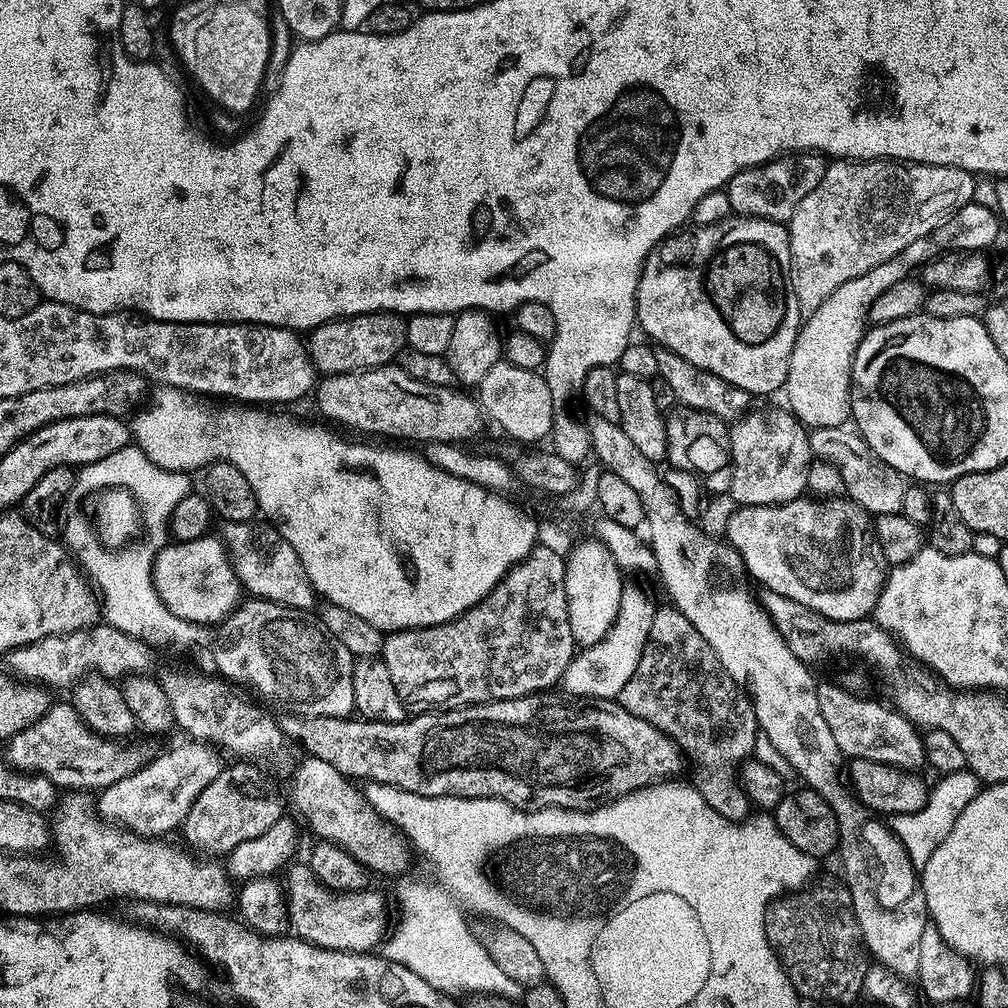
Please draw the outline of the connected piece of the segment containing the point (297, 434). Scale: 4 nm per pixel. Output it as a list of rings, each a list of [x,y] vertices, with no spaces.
[[[156,386],[153,389],[146,403],[130,420],[130,436],[135,447],[140,448],[142,454],[150,458],[150,462],[171,472],[195,473],[195,468],[203,469],[210,458],[228,460],[234,466],[238,466],[238,470],[242,470],[242,475],[246,477],[246,482],[250,482],[250,490],[254,490],[256,507],[262,513],[263,519],[278,529],[282,538],[290,542],[290,546],[294,546],[294,554],[298,554],[298,562],[302,562],[302,570],[306,570],[312,583],[312,591],[317,597],[324,599],[325,596],[328,604],[342,606],[342,610],[358,614],[358,618],[370,622],[370,626],[374,626],[382,634],[399,632],[401,628],[429,628],[458,618],[463,612],[482,602],[482,598],[486,598],[486,594],[490,594],[490,590],[498,586],[500,579],[537,547],[537,517],[527,516],[518,505],[507,500],[507,495],[492,492],[489,488],[483,488],[474,482],[466,482],[466,478],[456,478],[454,474],[446,474],[440,468],[435,468],[419,451],[407,452],[408,448],[404,446],[379,448],[376,445],[379,443],[376,442],[355,444],[352,440],[343,440],[342,437],[327,432],[323,423],[299,424],[294,417],[279,416],[276,413],[279,411],[269,410],[264,406],[253,406],[243,402],[217,402],[207,395],[187,392],[185,388]]]

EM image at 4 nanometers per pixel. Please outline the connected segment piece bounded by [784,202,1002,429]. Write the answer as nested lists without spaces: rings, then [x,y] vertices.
[[[978,203],[962,206],[962,210],[955,212],[942,226],[938,226],[930,234],[918,238],[918,242],[910,242],[906,250],[894,254],[882,266],[874,266],[874,270],[866,270],[866,274],[858,274],[858,278],[850,278],[850,282],[842,282],[814,314],[810,314],[800,326],[800,333],[794,342],[794,350],[791,352],[790,370],[787,371],[787,382],[784,387],[784,395],[788,400],[787,407],[793,416],[801,424],[809,429],[825,428],[826,426],[845,425],[851,417],[851,384],[852,384],[852,360],[856,356],[858,346],[862,342],[866,329],[869,327],[870,306],[874,306],[876,299],[894,286],[894,282],[902,282],[909,279],[915,270],[923,269],[925,264],[932,263],[937,256],[945,254],[967,254],[969,252],[984,252],[991,249],[996,243],[1002,227],[1002,221],[993,209]]]

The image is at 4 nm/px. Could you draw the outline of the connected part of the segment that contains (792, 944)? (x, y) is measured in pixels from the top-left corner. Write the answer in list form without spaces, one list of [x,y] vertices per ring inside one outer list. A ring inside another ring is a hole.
[[[843,883],[815,884],[791,894],[781,894],[769,904],[764,915],[766,938],[774,954],[779,956],[797,996],[805,1001],[817,1000],[820,1004],[852,1004],[861,999],[866,967],[866,949],[852,909],[852,894]]]

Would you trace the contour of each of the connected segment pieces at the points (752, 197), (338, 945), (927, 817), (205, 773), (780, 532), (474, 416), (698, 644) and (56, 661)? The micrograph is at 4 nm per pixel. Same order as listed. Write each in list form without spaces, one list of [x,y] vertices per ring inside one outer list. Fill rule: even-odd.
[[[793,152],[777,156],[775,160],[759,164],[753,168],[744,168],[726,186],[730,206],[738,216],[757,216],[767,220],[787,222],[796,212],[798,202],[818,186],[824,177],[826,160],[815,152]]]
[[[311,863],[287,865],[286,893],[290,928],[314,946],[343,952],[372,952],[381,947],[388,926],[388,904],[380,892],[336,892],[314,874]],[[385,931],[385,934],[384,934]]]
[[[967,770],[949,772],[941,775],[937,780],[940,781],[936,785],[934,783],[931,785],[928,801],[926,806],[922,806],[922,810],[918,810],[914,814],[898,814],[891,817],[890,820],[891,827],[909,852],[909,857],[917,870],[922,870],[926,866],[926,862],[930,862],[930,854],[934,854],[934,850],[938,850],[942,838],[946,838],[946,834],[950,834],[954,822],[958,822],[958,814],[962,814],[962,810],[966,810],[966,806],[970,806],[970,802],[974,802],[974,798],[980,793],[982,787],[982,782],[977,776]]]
[[[187,742],[164,752],[161,756],[153,755],[144,767],[139,768],[134,774],[114,782],[109,788],[103,789],[98,796],[98,811],[105,820],[123,826],[129,832],[137,832],[140,836],[164,838],[183,825],[190,806],[194,806],[194,798],[218,778],[222,767],[221,753],[211,744],[203,742]]]
[[[805,494],[785,504],[750,506],[745,504],[728,516],[727,543],[742,558],[744,570],[757,585],[798,602],[826,620],[862,620],[873,615],[880,591],[888,578],[890,565],[876,541],[874,520],[853,500],[813,498]]]
[[[395,363],[384,364],[380,368],[364,371],[325,375],[315,385],[316,408],[325,416],[325,421],[333,420],[344,428],[353,428],[356,432],[365,432],[365,437],[389,436],[392,442],[418,442],[418,444],[446,441],[448,443],[465,443],[480,430],[482,410],[479,403],[471,396],[458,392],[455,387],[434,387],[428,383],[418,382],[406,374],[406,370]]]
[[[671,606],[657,607],[654,623],[650,625],[650,638],[646,638],[642,658],[638,658],[638,670],[634,670],[630,682],[622,686],[618,703],[630,714],[650,722],[650,726],[666,734],[676,744],[687,767],[688,764],[692,767],[692,787],[711,808],[722,814],[722,818],[737,822],[748,819],[750,801],[744,793],[742,769],[756,751],[756,715],[751,700],[740,685],[732,681],[730,674],[726,674],[714,650],[710,650],[706,638],[702,638],[702,634],[698,634],[698,630],[690,626],[690,618],[686,618],[686,614]]]
[[[97,622],[89,627],[79,628],[77,632],[47,636],[45,640],[16,648],[8,653],[6,663],[17,677],[29,682],[39,682],[53,689],[54,687],[67,689],[85,674],[123,678],[147,673],[148,667],[152,664],[152,658],[144,644],[147,643],[141,637],[126,634],[107,622]]]

